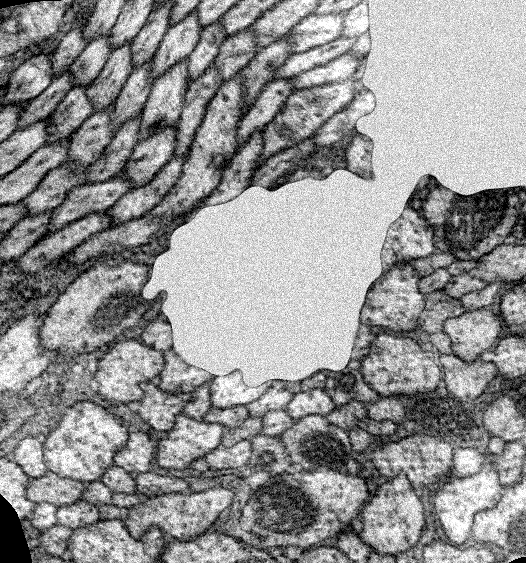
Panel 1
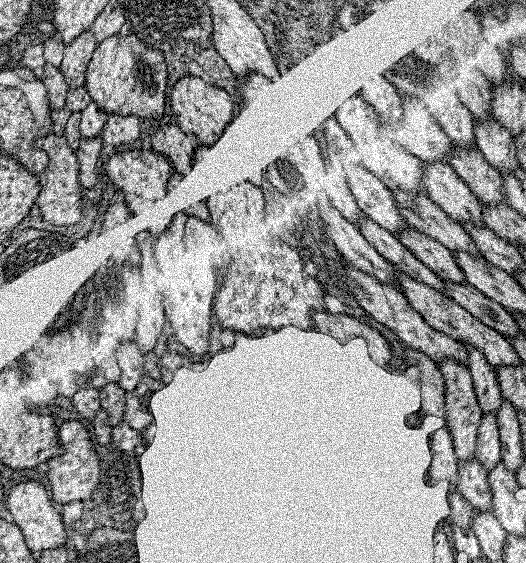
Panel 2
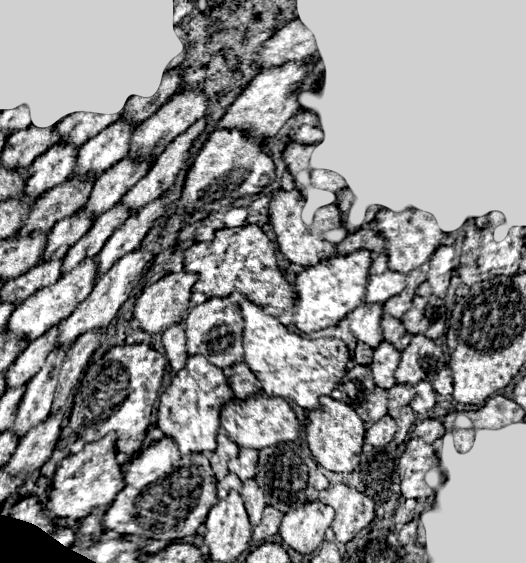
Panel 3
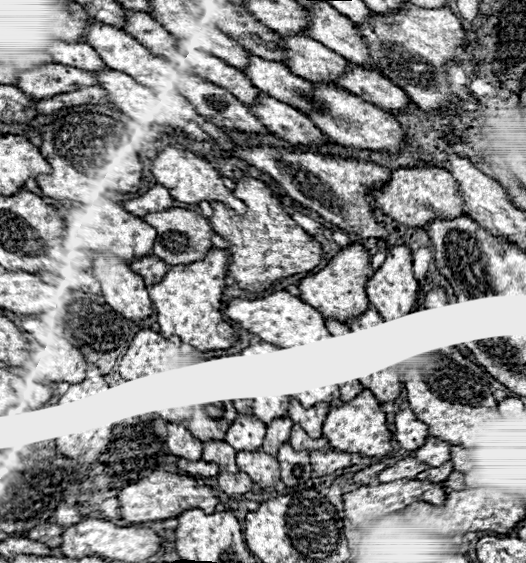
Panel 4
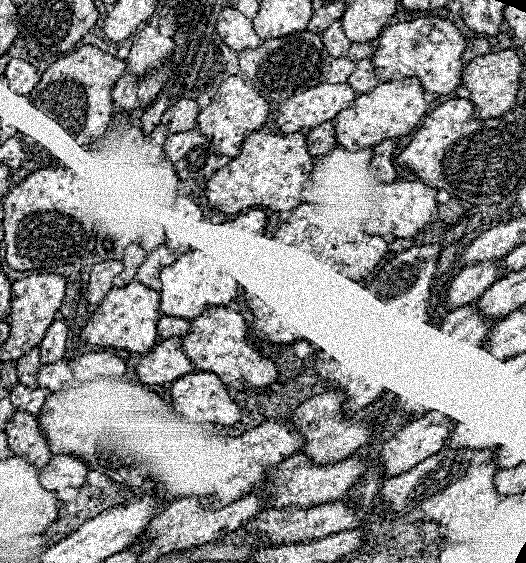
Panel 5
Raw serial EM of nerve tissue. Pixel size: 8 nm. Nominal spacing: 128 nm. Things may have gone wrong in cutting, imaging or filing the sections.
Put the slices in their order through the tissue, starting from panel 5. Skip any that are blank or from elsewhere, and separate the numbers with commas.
5, 4, 3, 2, 1

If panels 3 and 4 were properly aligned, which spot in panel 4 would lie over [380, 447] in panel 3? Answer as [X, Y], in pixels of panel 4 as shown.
[172, 448]

